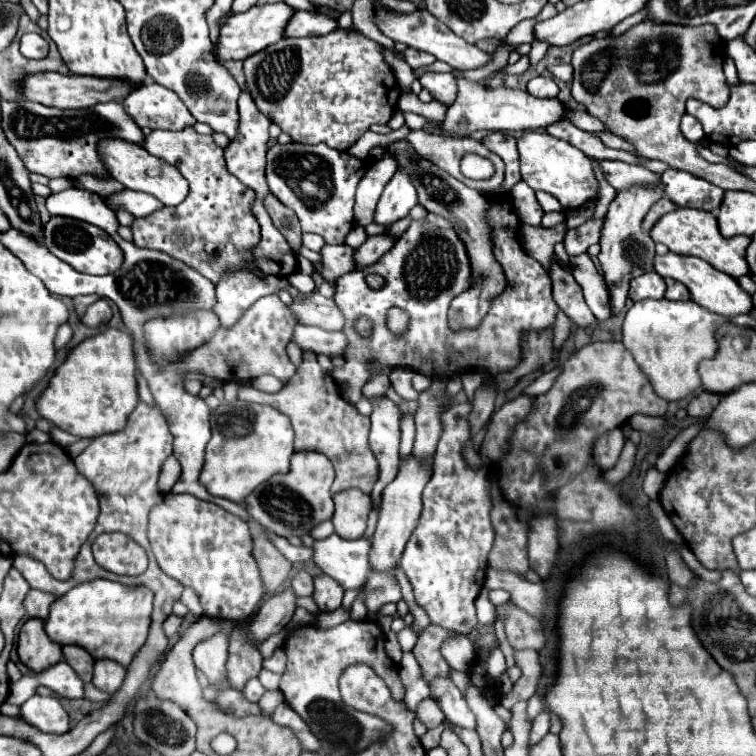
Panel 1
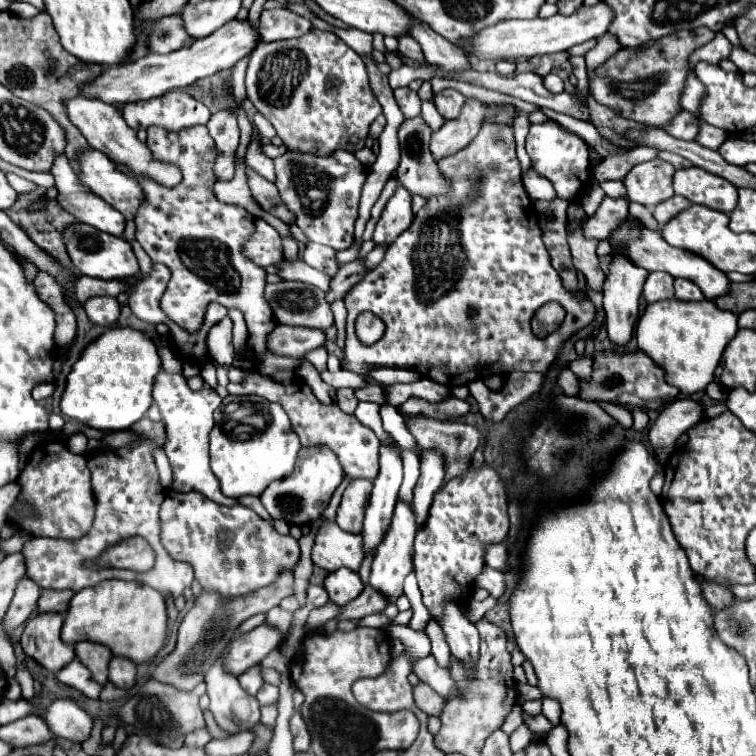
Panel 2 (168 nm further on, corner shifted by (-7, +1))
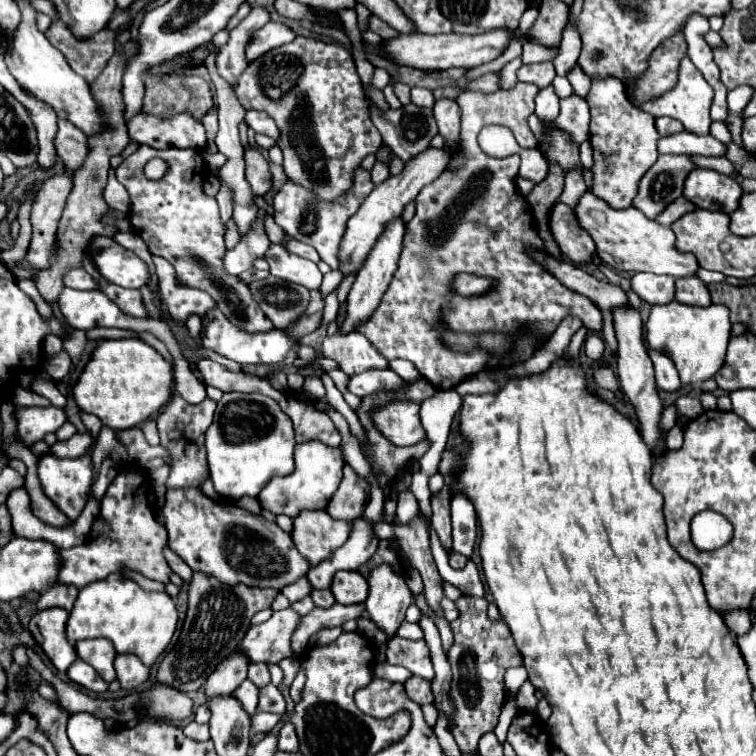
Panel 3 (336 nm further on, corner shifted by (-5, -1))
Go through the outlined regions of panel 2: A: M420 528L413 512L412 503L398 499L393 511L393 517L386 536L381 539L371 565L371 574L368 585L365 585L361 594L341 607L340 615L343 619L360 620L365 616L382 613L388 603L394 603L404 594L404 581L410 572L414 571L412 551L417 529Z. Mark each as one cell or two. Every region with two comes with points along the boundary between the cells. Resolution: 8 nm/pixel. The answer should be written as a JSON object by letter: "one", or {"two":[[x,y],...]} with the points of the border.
{"A":{"two":[[368,585],[378,592],[388,602]]}}

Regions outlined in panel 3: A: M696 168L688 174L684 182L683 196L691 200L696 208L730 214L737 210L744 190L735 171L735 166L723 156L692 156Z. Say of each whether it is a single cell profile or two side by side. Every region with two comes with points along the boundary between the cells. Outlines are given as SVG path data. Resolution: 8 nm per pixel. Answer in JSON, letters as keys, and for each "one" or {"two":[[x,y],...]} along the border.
{"A":{"two":[[696,167],[709,167],[726,175],[733,174],[736,176]]}}

